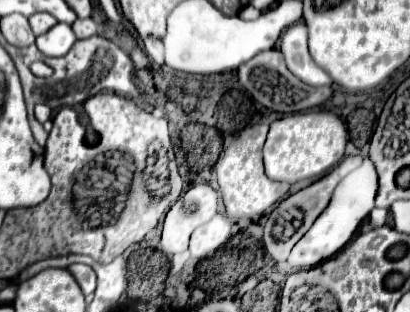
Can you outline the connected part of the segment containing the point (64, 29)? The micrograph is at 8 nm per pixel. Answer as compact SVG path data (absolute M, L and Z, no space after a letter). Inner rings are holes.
M58 23L46 35L36 37L36 47L46 57L62 57L70 51L74 41L76 41L76 35L72 33L72 27L66 23Z

